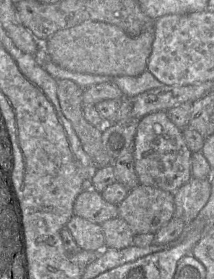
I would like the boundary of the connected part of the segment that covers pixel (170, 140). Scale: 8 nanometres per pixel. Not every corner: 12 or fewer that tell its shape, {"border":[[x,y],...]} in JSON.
{"border":[[166,111],[140,119],[139,183],[174,194],[191,178],[192,152]]}

